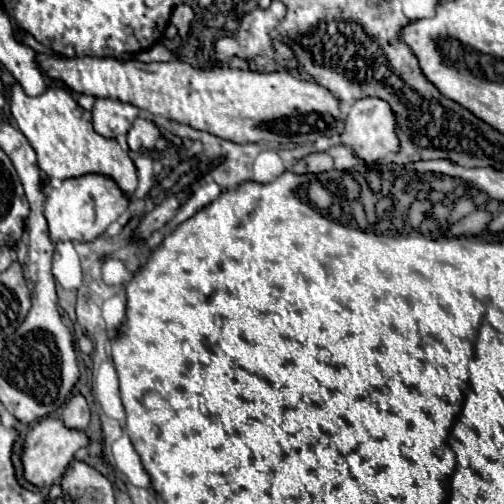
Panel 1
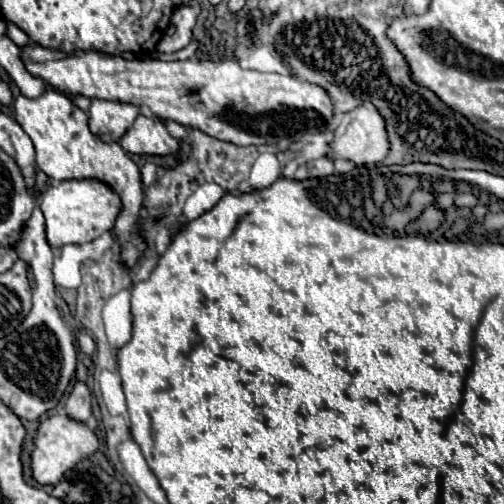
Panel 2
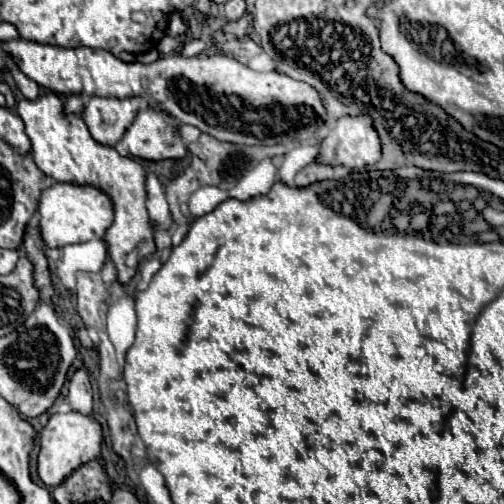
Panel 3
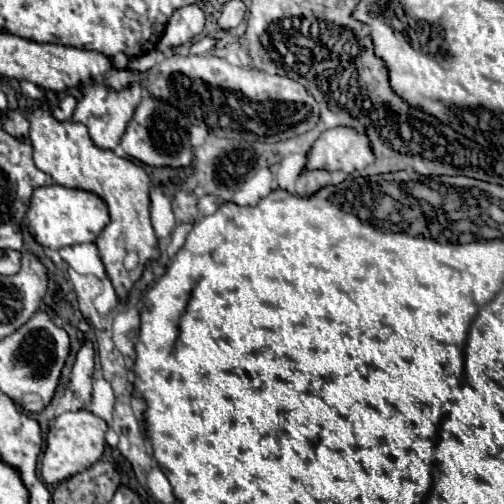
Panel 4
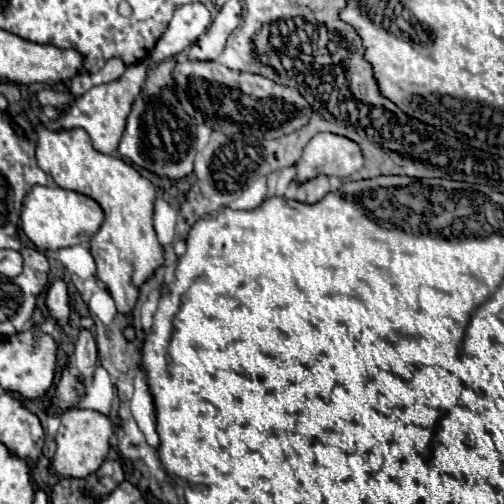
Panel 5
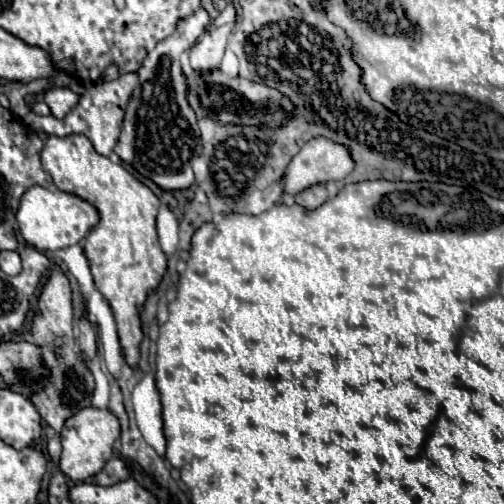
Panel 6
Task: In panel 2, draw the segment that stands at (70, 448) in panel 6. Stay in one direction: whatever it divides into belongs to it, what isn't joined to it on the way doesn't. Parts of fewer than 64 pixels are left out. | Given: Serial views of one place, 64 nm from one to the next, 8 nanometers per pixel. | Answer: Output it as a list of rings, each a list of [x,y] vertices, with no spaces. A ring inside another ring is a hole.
[[[54,414],[46,418],[36,434],[36,446],[32,452],[32,474],[38,484],[54,486],[58,484],[66,472],[74,470],[78,462],[90,458],[98,450],[98,436],[84,422],[74,420],[70,416]]]

